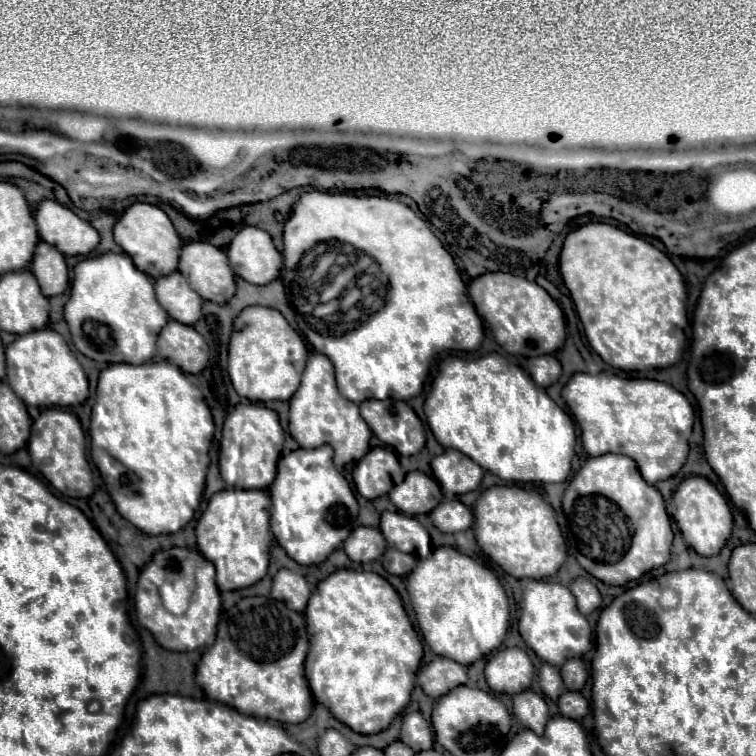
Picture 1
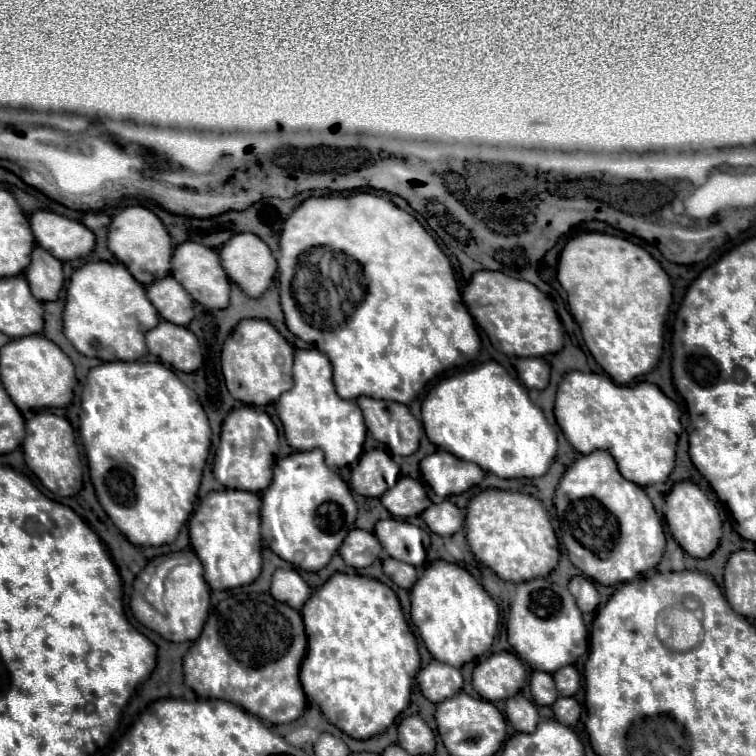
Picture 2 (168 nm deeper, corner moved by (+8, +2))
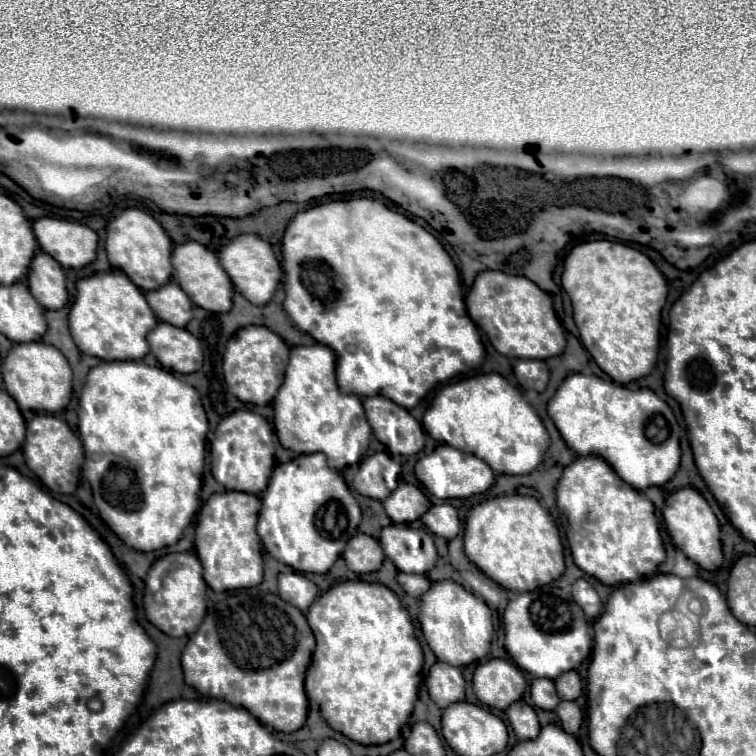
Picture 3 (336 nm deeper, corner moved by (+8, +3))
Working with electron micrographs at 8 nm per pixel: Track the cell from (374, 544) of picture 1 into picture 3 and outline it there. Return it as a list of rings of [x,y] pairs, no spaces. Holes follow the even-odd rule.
[[[358,532],[346,544],[346,550],[344,550],[342,558],[346,560],[346,566],[352,572],[366,574],[366,572],[376,572],[382,566],[384,554],[382,554],[382,548],[378,546],[376,538]]]

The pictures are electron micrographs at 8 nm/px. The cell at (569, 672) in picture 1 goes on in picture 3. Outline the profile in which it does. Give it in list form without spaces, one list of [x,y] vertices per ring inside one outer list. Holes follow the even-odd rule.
[[[570,670],[570,672],[562,674],[560,678],[556,678],[554,684],[556,684],[558,696],[560,696],[562,700],[576,700],[576,698],[580,696],[580,692],[582,692],[580,676],[578,676],[578,672],[574,672],[574,670]]]

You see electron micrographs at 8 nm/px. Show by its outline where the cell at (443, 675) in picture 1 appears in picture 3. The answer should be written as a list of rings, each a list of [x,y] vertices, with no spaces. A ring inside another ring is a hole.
[[[436,662],[426,676],[426,686],[428,686],[428,694],[432,702],[438,704],[440,708],[446,708],[454,702],[464,700],[466,682],[460,668],[456,666]]]

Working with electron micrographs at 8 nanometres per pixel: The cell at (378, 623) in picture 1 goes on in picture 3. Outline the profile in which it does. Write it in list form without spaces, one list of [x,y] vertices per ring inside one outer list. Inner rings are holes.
[[[346,580],[346,582],[338,582],[334,584],[330,590],[326,590],[322,596],[316,598],[314,606],[310,606],[310,610],[306,612],[306,620],[316,636],[316,650],[312,654],[312,664],[308,668],[308,674],[306,674],[306,696],[309,700],[318,702],[320,706],[320,712],[324,716],[324,720],[338,732],[342,732],[344,736],[348,736],[350,740],[354,742],[360,742],[360,744],[384,744],[384,742],[390,742],[394,740],[398,734],[400,734],[400,728],[406,724],[408,716],[412,714],[414,708],[414,702],[416,702],[416,696],[418,696],[419,684],[422,680],[422,664],[424,664],[424,656],[422,656],[422,648],[414,636],[414,626],[412,626],[412,620],[410,620],[410,614],[402,608],[398,596],[384,584],[378,584],[378,582],[362,582],[362,580]]]

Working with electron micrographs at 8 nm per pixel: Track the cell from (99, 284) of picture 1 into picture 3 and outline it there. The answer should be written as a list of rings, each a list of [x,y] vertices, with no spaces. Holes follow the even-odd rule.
[[[120,270],[98,272],[76,282],[76,300],[68,314],[70,336],[76,346],[102,360],[142,360],[148,354],[146,334],[158,324],[144,292]]]

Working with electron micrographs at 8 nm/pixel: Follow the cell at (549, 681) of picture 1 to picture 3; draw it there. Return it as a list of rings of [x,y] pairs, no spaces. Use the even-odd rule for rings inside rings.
[[[534,678],[530,684],[530,692],[532,692],[532,702],[542,710],[554,710],[554,706],[558,706],[560,702],[556,686],[550,678]]]

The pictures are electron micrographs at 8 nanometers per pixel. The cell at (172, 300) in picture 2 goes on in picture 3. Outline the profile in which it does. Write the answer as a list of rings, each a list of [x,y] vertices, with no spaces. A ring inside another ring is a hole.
[[[168,282],[158,290],[146,292],[146,300],[158,320],[172,326],[186,326],[192,318],[192,302],[176,282]]]

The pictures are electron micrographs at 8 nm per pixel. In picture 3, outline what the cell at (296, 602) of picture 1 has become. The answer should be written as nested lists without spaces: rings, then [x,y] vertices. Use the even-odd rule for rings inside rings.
[[[284,572],[278,576],[278,596],[302,612],[308,610],[308,606],[316,598],[316,594],[318,594],[316,584],[310,582],[304,574]]]

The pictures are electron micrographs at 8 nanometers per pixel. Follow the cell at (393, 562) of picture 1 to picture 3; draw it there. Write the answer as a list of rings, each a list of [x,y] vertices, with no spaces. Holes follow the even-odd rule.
[[[398,572],[396,580],[406,590],[406,594],[410,594],[414,598],[420,598],[422,590],[428,590],[430,588],[430,580],[426,578],[426,574],[406,574],[406,572]]]

